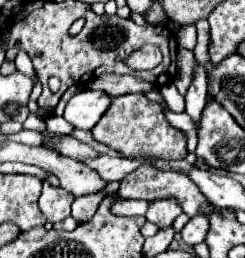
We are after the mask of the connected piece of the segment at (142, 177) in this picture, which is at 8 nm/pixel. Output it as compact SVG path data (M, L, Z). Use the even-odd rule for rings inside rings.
M141 166L135 172L127 174L121 180L119 188L121 198L139 198L139 200L163 200L175 198L187 216L201 214L201 208L207 206L199 186L183 172L163 172L153 166Z

